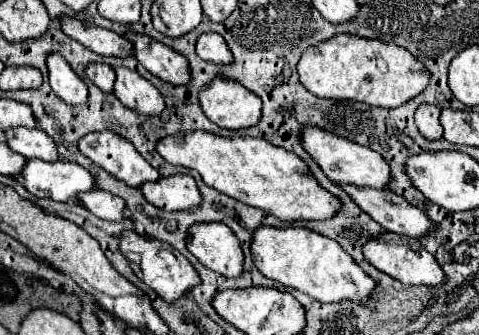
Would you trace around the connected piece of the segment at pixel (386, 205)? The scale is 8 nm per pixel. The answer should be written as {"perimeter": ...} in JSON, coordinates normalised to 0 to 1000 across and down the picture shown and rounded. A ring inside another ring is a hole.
{"perimeter":[[[716,552],[712,564],[795,678],[816,696],[850,701],[850,707],[883,707],[904,690],[904,666],[875,624],[850,606],[841,588],[816,576],[812,564],[783,558],[741,558]]]}

